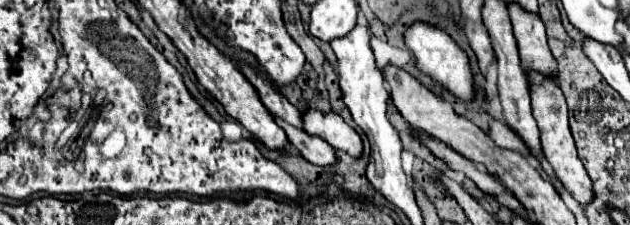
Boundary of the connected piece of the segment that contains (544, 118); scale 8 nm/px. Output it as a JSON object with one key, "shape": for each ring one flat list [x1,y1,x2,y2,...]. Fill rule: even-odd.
{"shape":[[545,81,545,85,537,85,537,89,531,89,531,107,533,107,533,117,537,121,537,127,541,131,541,147,547,163,553,167,555,175,563,183,563,187,573,195,575,201,589,205,593,201,593,183,589,175,585,173,585,167,581,159,577,157,577,149,569,131,569,121,567,121,567,105,561,89,557,87,555,81]]}

